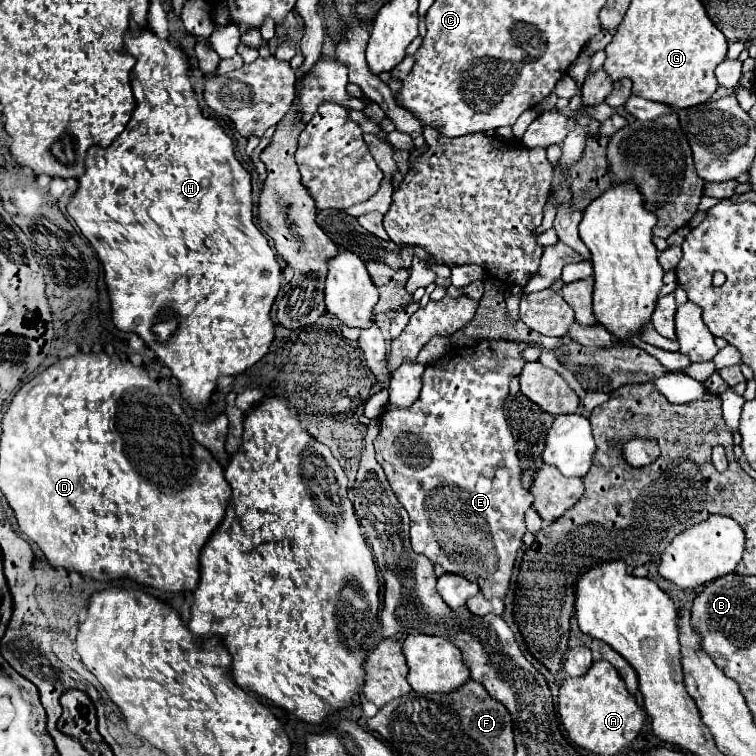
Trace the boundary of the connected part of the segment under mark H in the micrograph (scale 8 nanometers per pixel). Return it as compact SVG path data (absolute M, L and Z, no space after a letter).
M132 22L134 36L132 40L126 40L126 50L136 58L136 66L132 70L132 92L136 98L136 110L132 112L132 118L122 134L116 136L116 140L108 148L92 146L86 154L86 174L78 180L78 190L68 202L68 214L78 224L82 234L88 238L92 248L96 250L102 268L104 268L104 282L110 296L110 318L112 324L122 332L134 332L138 334L144 344L154 350L156 360L170 368L172 376L178 378L178 388L182 398L198 410L204 410L208 406L208 400L212 392L218 386L220 376L238 376L252 368L260 358L264 358L270 350L270 344L274 340L274 322L270 318L270 310L274 304L276 294L280 292L280 280L282 270L276 260L274 250L270 248L264 234L254 226L252 220L252 182L250 174L242 168L242 164L234 156L234 144L230 136L220 128L220 124L212 118L204 118L198 102L194 100L194 90L188 78L188 60L184 58L182 50L178 50L172 42L156 38L152 30L140 30Z

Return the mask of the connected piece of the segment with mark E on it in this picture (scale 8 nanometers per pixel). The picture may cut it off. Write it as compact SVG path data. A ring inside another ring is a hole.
M542 336L536 342L514 342L514 340L508 340L508 338L498 338L498 340L484 340L484 342L480 342L476 346L468 346L468 348L448 350L442 358L438 358L436 362L432 362L432 364L426 366L426 370L422 374L420 396L418 396L418 400L412 406L398 408L398 406L386 404L384 412L378 418L380 432L378 432L376 440L374 440L376 460L384 468L384 474L388 478L388 484L390 484L394 496L406 508L406 512L410 516L410 542L412 542L412 550L416 554L424 554L430 562L440 564L446 572L464 576L466 580L478 584L480 586L480 592L484 596L488 596L488 598L492 598L492 596L504 598L506 592L508 592L510 576L512 576L512 568L514 568L514 560L516 560L516 554L518 554L518 550L522 546L522 536L526 532L524 512L532 506L532 494L522 486L522 468L520 468L520 460L518 460L518 454L516 454L518 450L516 450L514 438L510 434L508 422L504 418L504 400L508 396L508 386L510 386L510 380L520 374L524 362L526 362L522 358L522 352L526 348L530 348L530 346L534 346L534 348L554 348L558 342L570 342L570 340L572 338L568 338L568 336L564 336L564 338L546 338L546 336Z

